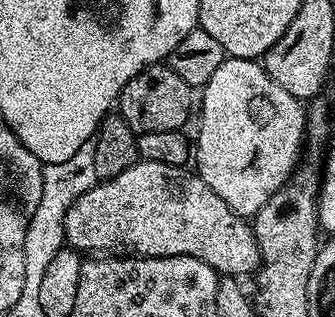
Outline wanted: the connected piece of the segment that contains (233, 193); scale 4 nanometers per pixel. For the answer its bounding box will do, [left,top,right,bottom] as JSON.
[194,57,306,213]

